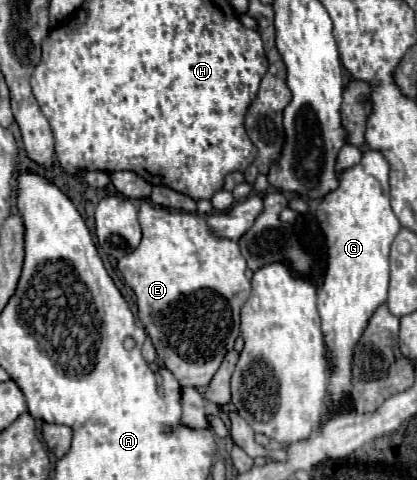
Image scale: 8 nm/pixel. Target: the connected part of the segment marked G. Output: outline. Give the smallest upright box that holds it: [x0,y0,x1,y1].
[317,150,401,404]

